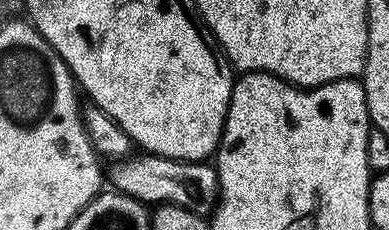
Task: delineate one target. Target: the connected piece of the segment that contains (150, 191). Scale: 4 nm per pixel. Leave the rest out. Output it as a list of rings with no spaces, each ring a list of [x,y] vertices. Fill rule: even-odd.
[[[133,154],[116,161],[110,168],[113,169],[110,172],[108,169],[107,176],[113,179],[112,187],[146,206],[178,204],[193,212],[209,214],[216,208],[221,194],[216,167],[203,160],[172,160],[166,156]]]

